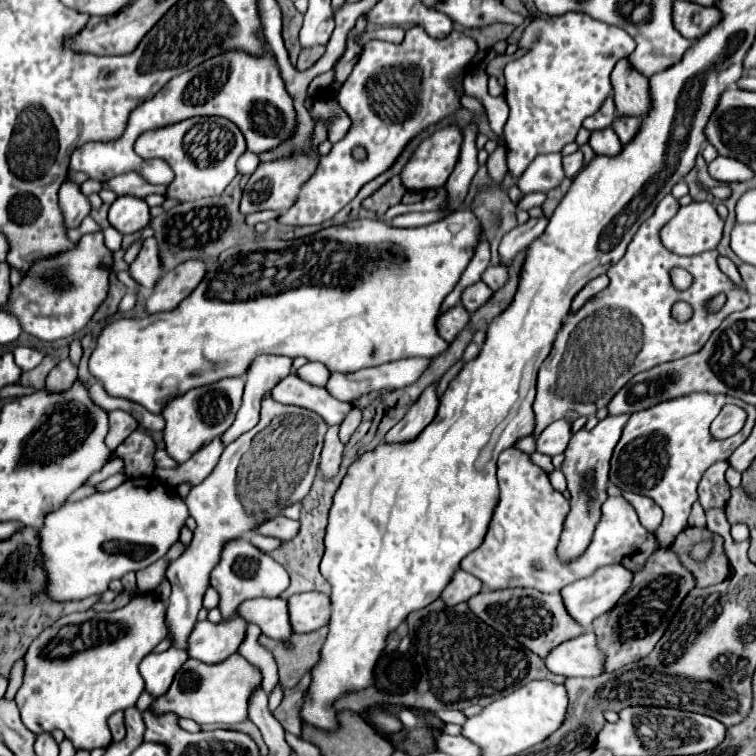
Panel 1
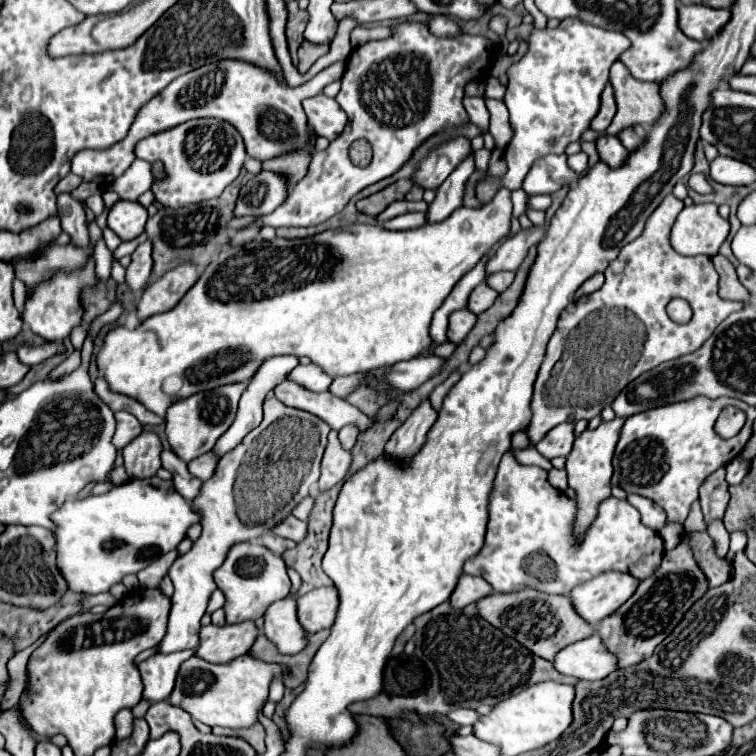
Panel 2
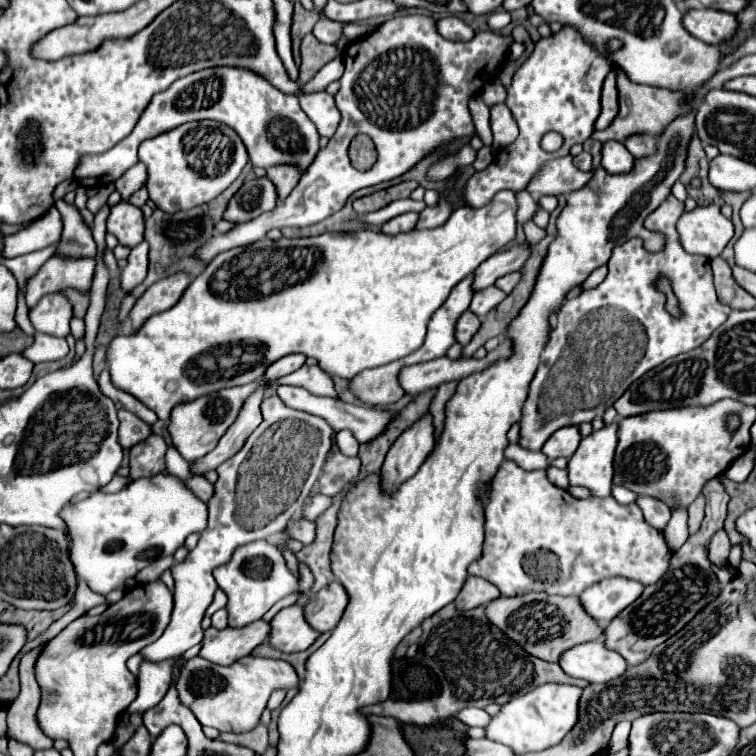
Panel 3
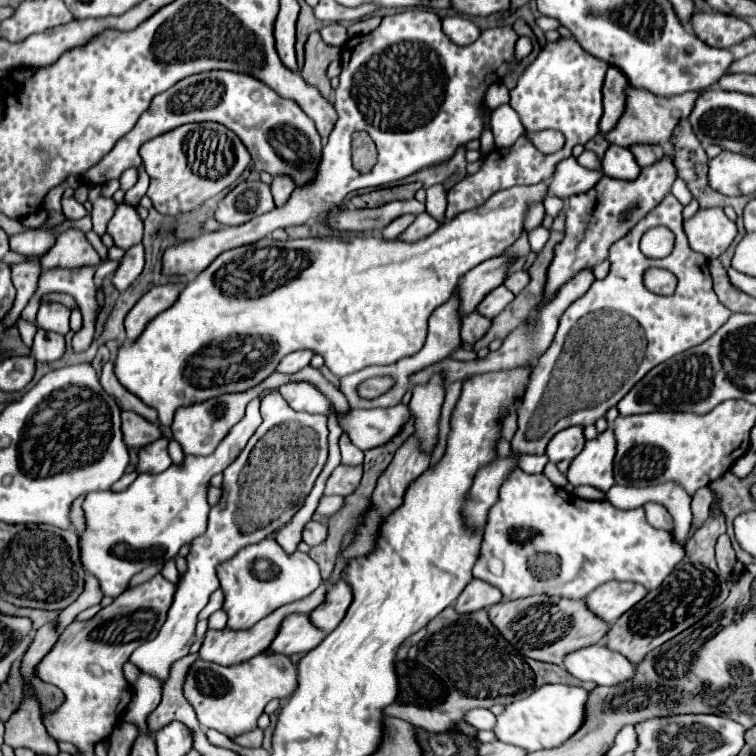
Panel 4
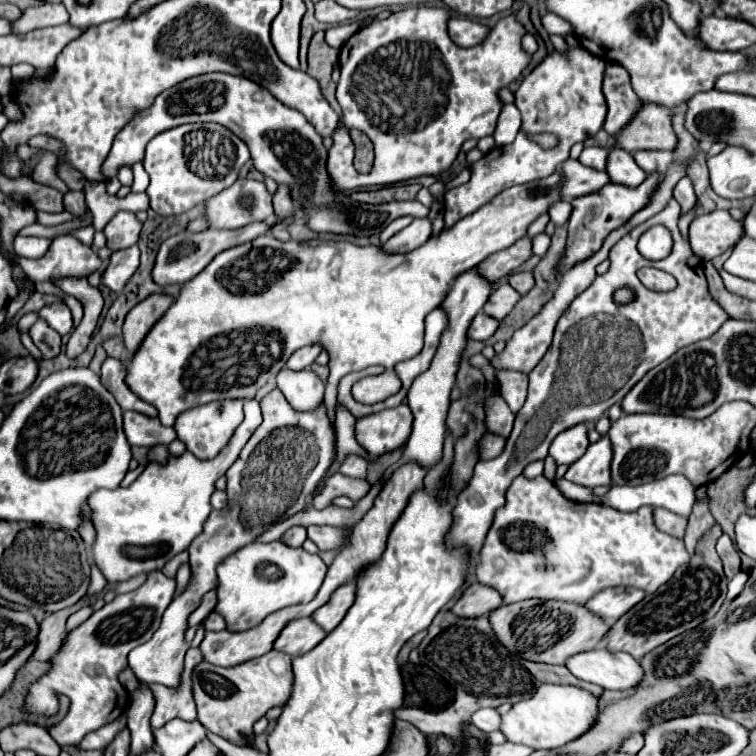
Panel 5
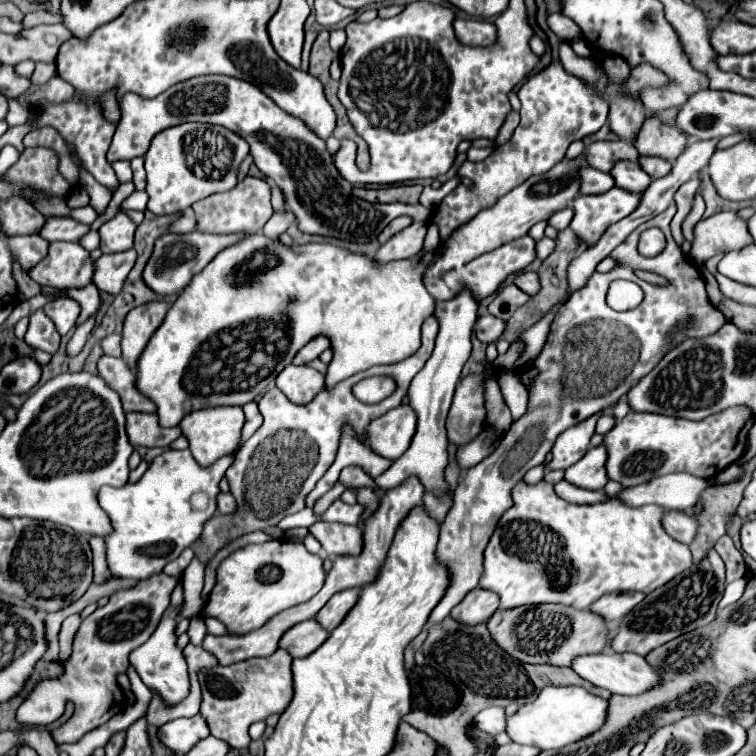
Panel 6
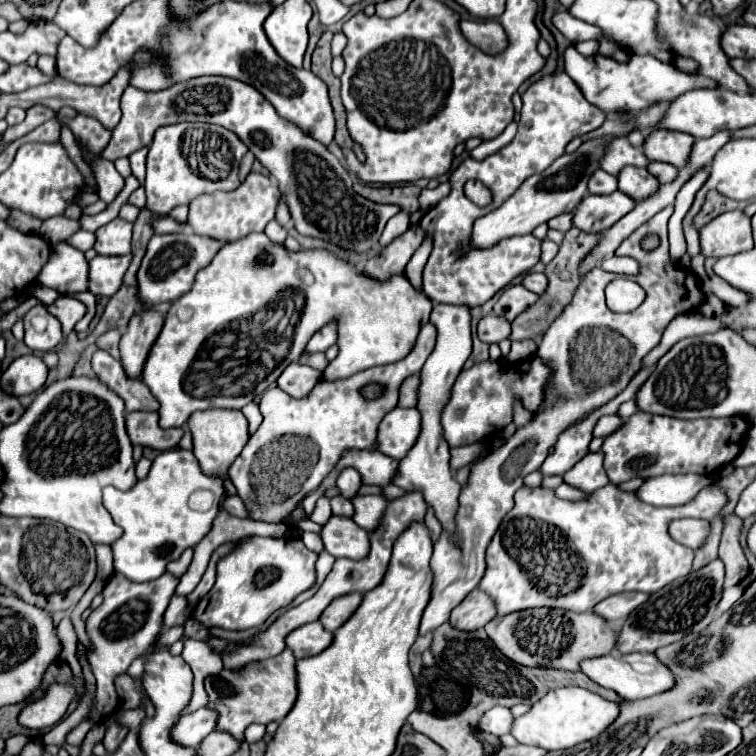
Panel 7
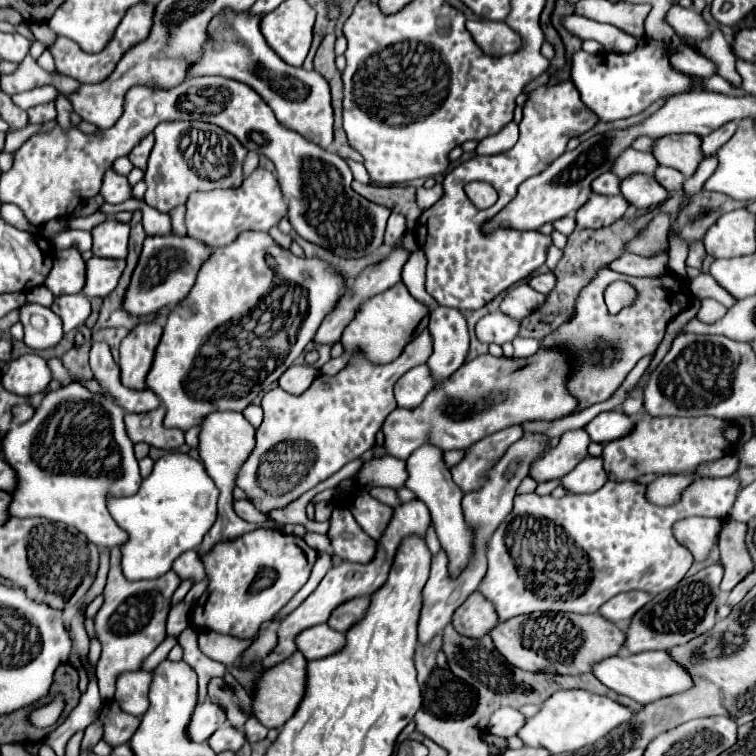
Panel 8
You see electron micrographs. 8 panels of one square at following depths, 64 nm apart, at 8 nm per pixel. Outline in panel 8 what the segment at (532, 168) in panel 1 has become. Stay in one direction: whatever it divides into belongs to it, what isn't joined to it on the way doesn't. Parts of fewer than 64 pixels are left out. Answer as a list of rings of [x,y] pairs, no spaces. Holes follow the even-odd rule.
[[[610,172],[598,176],[594,182],[592,182],[592,190],[596,194],[604,194],[604,196],[616,196],[620,194],[620,178],[618,176],[612,176]]]

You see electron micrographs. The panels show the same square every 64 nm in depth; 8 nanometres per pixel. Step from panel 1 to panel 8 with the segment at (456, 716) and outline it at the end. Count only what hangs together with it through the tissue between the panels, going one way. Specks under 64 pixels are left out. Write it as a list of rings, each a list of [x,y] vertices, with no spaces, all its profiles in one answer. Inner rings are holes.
[[[500,708],[490,718],[490,734],[510,738],[516,736],[518,730],[524,726],[524,714],[516,708]]]

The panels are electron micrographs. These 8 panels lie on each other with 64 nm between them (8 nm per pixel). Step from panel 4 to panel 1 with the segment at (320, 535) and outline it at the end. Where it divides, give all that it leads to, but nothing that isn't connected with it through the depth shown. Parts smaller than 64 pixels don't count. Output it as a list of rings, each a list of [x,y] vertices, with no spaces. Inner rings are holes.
[[[276,516],[276,518],[268,520],[266,524],[258,526],[260,534],[272,536],[272,538],[280,538],[280,540],[292,540],[292,536],[296,536],[298,530],[300,530],[300,522],[290,520],[286,516]]]

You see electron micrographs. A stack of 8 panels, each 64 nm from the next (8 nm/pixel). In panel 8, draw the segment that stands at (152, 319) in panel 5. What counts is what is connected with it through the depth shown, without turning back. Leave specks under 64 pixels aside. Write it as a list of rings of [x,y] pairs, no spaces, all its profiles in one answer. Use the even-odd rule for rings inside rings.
[[[140,322],[120,344],[120,380],[126,388],[146,390],[146,376],[152,368],[156,346],[162,336],[158,322]]]

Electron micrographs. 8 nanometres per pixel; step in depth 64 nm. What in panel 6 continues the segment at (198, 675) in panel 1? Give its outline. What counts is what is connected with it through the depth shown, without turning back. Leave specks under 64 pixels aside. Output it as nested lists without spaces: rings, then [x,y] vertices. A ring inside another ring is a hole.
[[[276,650],[272,656],[254,658],[254,672],[248,670],[246,664],[232,664],[232,666],[216,666],[212,670],[200,672],[200,686],[202,686],[202,708],[200,714],[208,720],[212,736],[226,740],[232,748],[246,748],[248,746],[248,726],[260,720],[266,720],[272,714],[282,714],[294,698],[294,682],[292,682],[292,656],[284,650]]]

